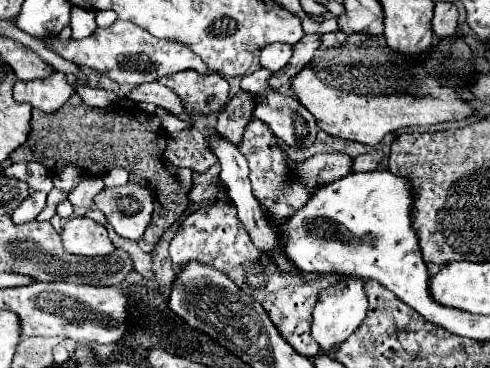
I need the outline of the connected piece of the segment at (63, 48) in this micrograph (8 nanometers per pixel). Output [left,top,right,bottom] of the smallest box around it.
[45,20,211,86]

